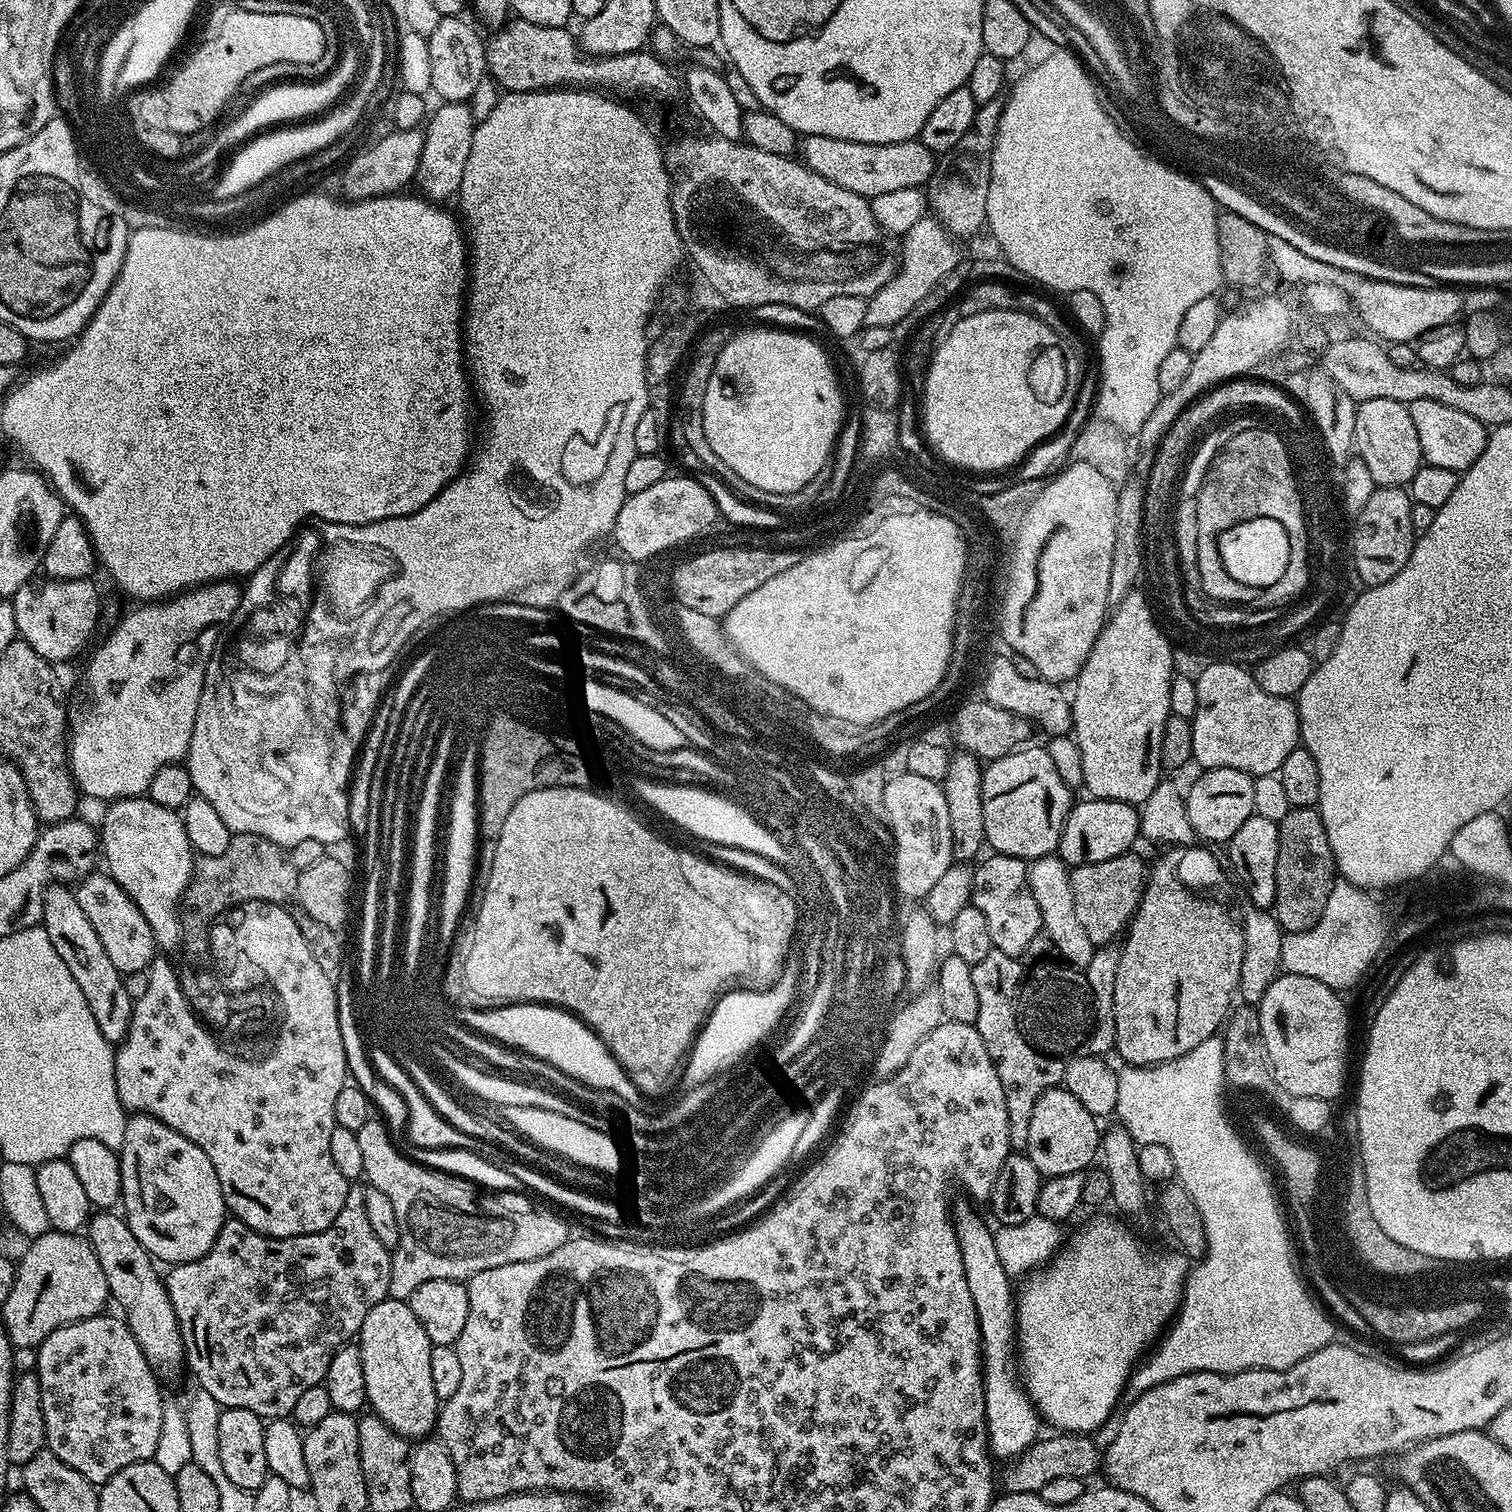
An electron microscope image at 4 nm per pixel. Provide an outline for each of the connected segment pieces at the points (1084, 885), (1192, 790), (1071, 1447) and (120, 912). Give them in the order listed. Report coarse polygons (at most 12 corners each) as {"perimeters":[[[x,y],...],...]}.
{"perimeters":[[[1135,851],[1071,869],[1074,914],[1093,946],[1135,916],[1146,864]],[[1210,768],[1186,788],[1188,821],[1220,846],[1257,811],[1253,777]],[[1088,1434],[1037,1439],[1007,1465],[1004,1492],[1101,1471]],[[104,870],[75,885],[78,906],[121,974],[158,949],[150,922]]]}

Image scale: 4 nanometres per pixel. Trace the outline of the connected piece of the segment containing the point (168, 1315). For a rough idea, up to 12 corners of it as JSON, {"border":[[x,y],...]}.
{"border":[[123,1215],[86,1238],[108,1295],[161,1381],[186,1364],[157,1261]]}

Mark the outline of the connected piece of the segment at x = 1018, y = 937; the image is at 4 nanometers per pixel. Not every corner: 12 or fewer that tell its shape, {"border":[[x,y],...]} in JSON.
{"border":[[986,856],[971,903],[993,949],[1023,957],[1042,932],[1028,864]]}

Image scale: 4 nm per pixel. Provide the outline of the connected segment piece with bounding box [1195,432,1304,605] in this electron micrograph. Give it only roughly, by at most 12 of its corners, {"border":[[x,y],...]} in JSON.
{"border":[[1246,432],[1195,494],[1196,576],[1231,605],[1221,534],[1254,518],[1288,524],[1288,580],[1304,584],[1304,520],[1274,456],[1276,436]]}

